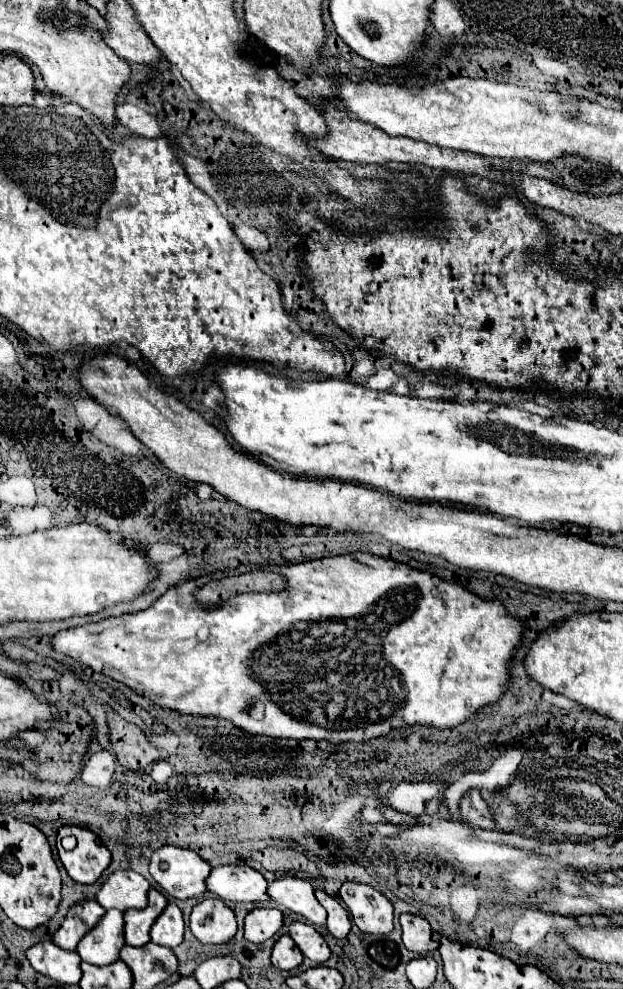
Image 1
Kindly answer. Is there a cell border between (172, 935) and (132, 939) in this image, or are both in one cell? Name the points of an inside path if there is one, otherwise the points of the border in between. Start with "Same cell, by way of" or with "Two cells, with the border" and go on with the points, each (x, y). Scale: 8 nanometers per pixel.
Two cells, with the border (151, 942), (150, 929), (156, 922), (156, 919), (164, 912), (169, 902)

